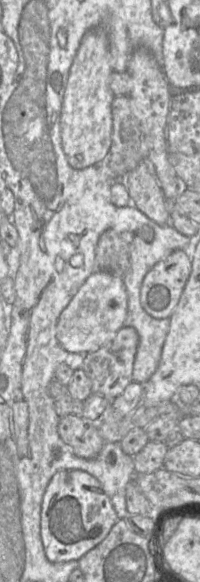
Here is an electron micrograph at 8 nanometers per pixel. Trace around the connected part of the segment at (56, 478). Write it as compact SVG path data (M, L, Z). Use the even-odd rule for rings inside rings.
M83 470L58 471L49 482L41 508L41 538L52 563L78 561L101 543L119 517L102 484Z

